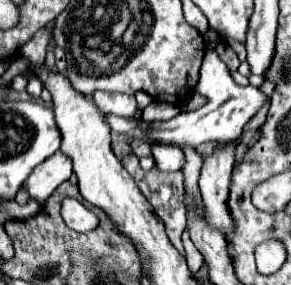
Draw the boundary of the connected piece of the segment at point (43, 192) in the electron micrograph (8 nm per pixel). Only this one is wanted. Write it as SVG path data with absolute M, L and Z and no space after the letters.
M57 151L55 155L51 155L47 161L43 161L39 167L35 167L35 171L29 175L29 179L25 181L23 187L27 187L29 197L45 203L45 199L63 183L71 177L73 173L73 163L71 159Z

